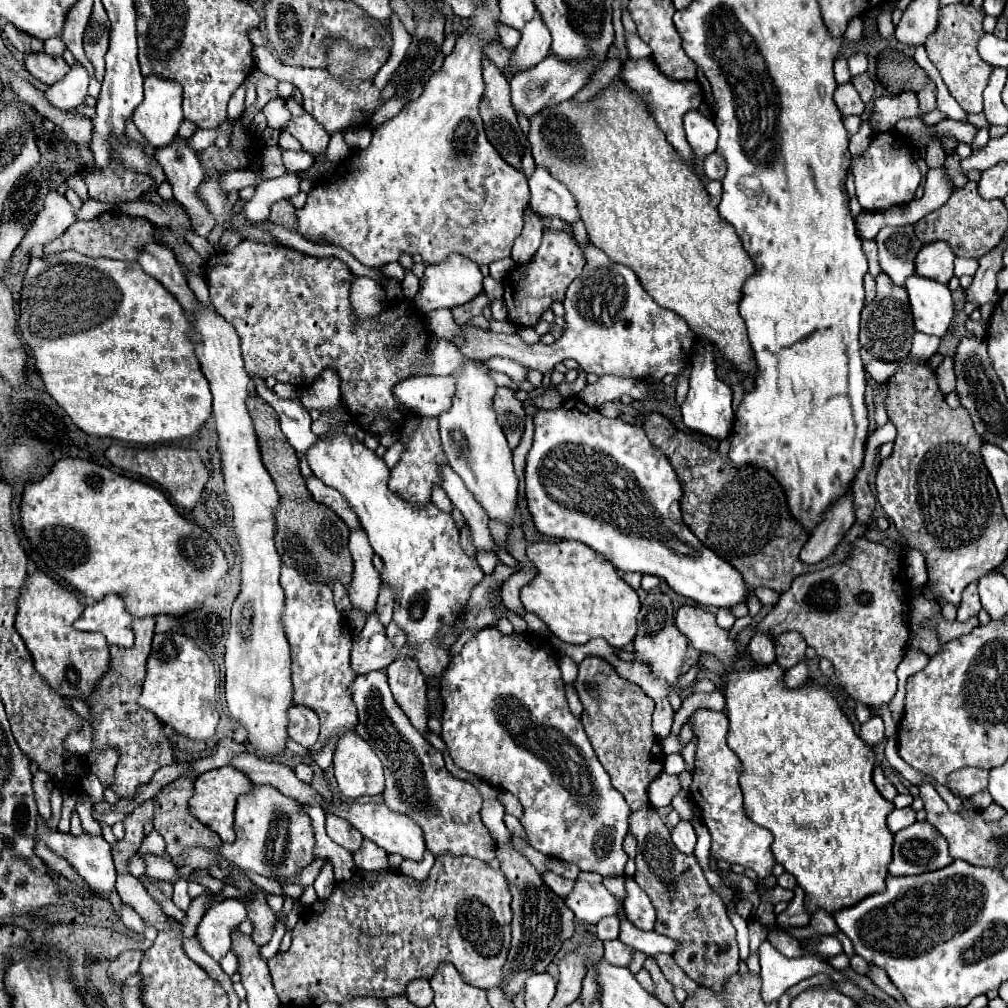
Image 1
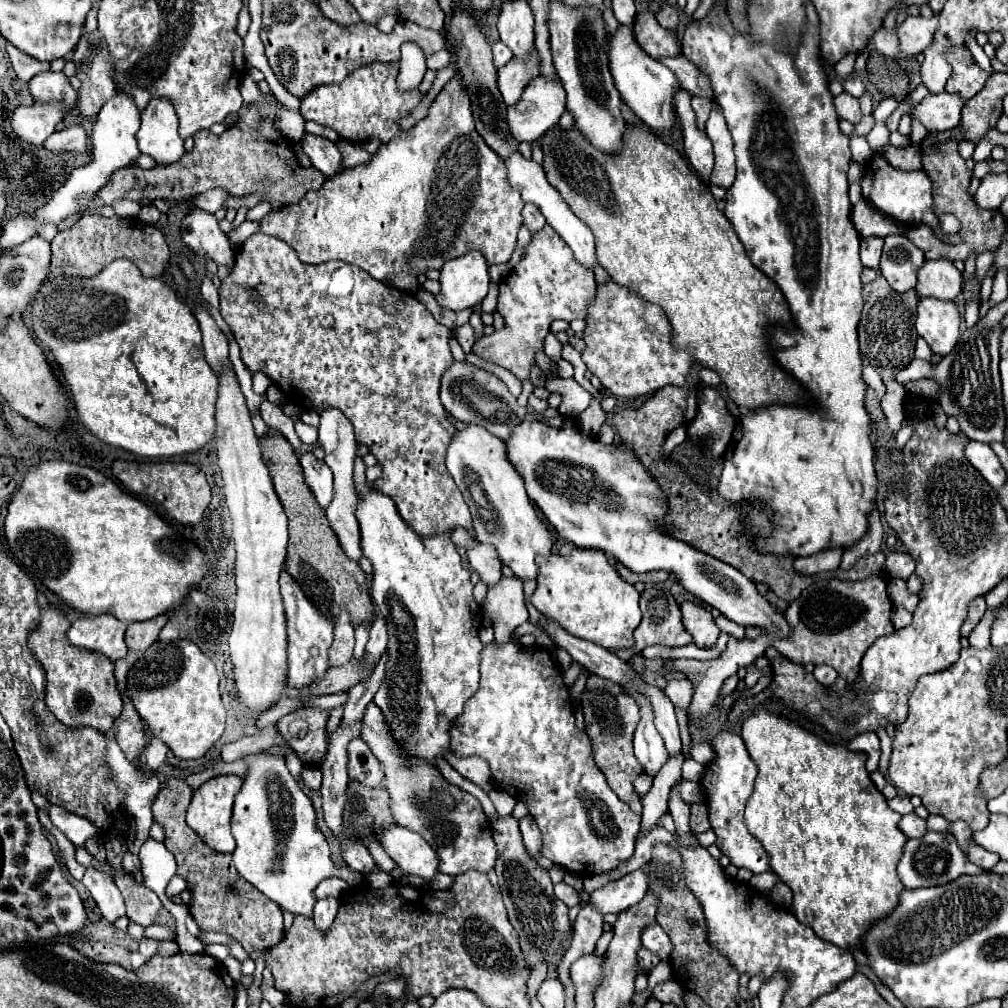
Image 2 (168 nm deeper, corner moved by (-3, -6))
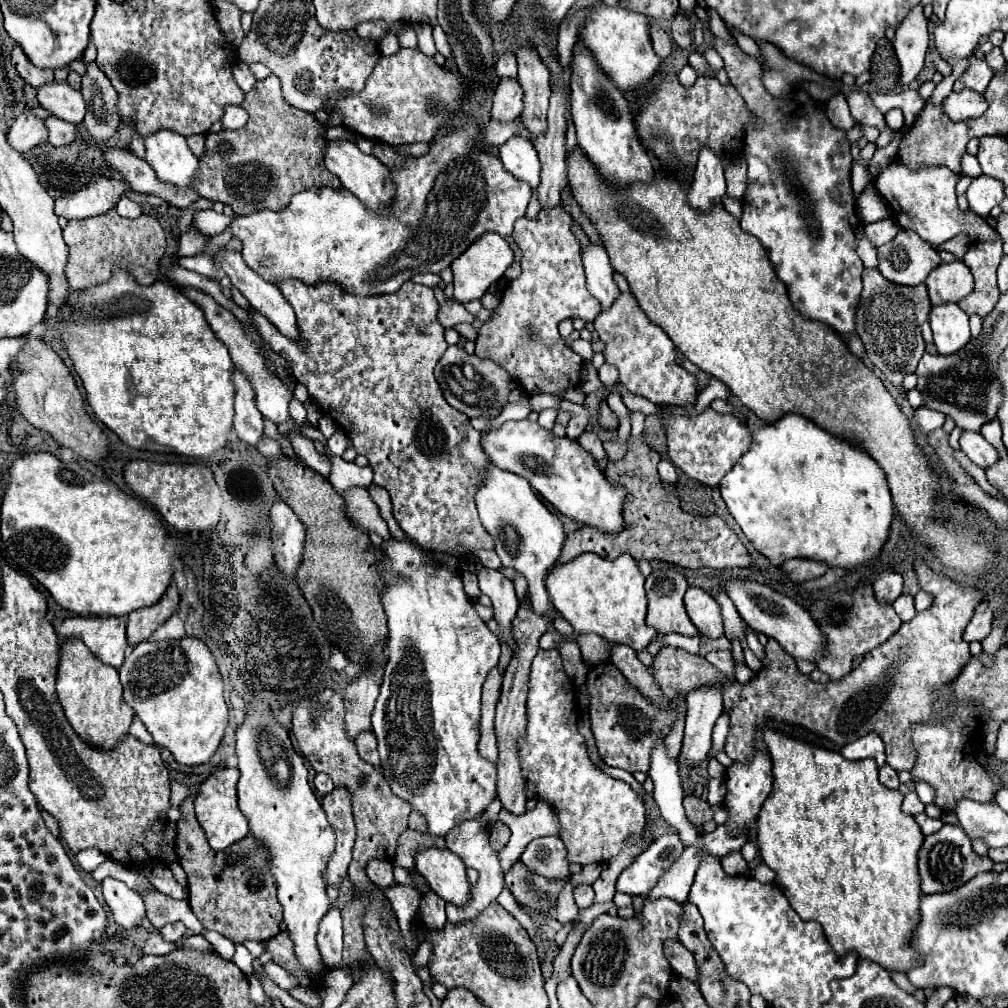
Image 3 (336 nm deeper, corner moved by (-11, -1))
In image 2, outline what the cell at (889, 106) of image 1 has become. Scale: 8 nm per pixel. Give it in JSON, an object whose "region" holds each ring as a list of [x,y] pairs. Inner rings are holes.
{"region":[[[930,93],[920,105],[910,111],[910,117],[922,121],[922,125],[932,131],[948,131],[960,123],[960,111],[964,101],[960,95],[952,93]]]}

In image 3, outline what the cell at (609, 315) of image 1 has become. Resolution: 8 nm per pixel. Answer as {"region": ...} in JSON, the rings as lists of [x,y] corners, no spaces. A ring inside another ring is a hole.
{"region":[[[622,292],[612,308],[600,312],[594,320],[594,328],[600,340],[606,344],[602,352],[606,364],[618,368],[620,384],[624,384],[628,392],[648,398],[658,406],[694,406],[698,396],[696,378],[676,362],[676,346],[666,336],[666,332],[642,312],[630,292]]]}

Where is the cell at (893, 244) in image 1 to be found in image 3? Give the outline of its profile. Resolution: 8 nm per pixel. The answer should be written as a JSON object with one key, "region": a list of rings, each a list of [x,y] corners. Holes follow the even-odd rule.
{"region":[[[900,230],[894,240],[880,246],[878,260],[878,270],[886,280],[906,286],[922,284],[940,264],[938,250],[908,230]]]}

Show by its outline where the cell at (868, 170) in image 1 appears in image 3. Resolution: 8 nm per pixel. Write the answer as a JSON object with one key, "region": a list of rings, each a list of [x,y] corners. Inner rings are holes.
{"region":[[[890,162],[876,178],[874,186],[880,196],[892,206],[896,214],[896,222],[902,228],[914,230],[922,240],[930,242],[932,246],[942,244],[958,234],[966,234],[972,240],[998,240],[998,232],[972,210],[960,210],[956,202],[956,182],[958,174],[944,166],[922,166],[922,168],[908,168],[902,162]]]}

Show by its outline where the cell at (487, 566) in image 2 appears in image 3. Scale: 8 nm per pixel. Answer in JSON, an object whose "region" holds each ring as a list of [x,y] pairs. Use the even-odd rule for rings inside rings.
{"region":[[[484,568],[480,574],[478,574],[478,584],[480,584],[480,590],[490,596],[492,600],[492,606],[494,606],[494,618],[500,626],[500,632],[502,632],[502,638],[510,644],[510,648],[514,650],[514,640],[512,640],[512,634],[510,634],[510,622],[512,618],[516,616],[516,610],[520,606],[516,594],[514,594],[514,584],[512,580],[508,580],[502,572],[498,570],[488,570]]]}

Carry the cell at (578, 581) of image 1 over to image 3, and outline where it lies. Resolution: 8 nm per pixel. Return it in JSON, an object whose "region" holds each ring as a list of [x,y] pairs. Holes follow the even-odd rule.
{"region":[[[580,554],[566,564],[554,566],[546,576],[546,588],[558,614],[580,634],[594,632],[614,644],[626,644],[638,652],[656,636],[656,630],[648,628],[644,622],[644,576],[630,554],[622,554],[616,560],[606,560],[598,554]]]}

